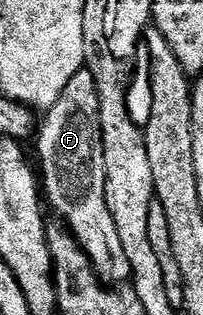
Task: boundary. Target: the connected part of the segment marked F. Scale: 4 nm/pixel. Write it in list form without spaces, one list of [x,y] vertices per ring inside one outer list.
[[[83,69],[76,72],[76,76],[72,76],[72,80],[68,80],[68,85],[64,88],[64,92],[60,92],[60,100],[56,100],[56,104],[51,110],[45,111],[43,120],[40,122],[40,133],[38,138],[38,158],[42,161],[42,170],[40,166],[40,186],[44,191],[45,201],[59,214],[61,221],[67,230],[73,234],[74,239],[80,244],[80,248],[90,258],[94,271],[98,273],[99,278],[106,284],[122,284],[130,277],[130,265],[128,264],[128,256],[124,256],[124,248],[120,244],[120,236],[116,233],[116,224],[112,220],[112,212],[108,212],[108,204],[106,203],[106,165],[104,164],[104,144],[102,143],[102,129],[100,128],[100,96],[96,92],[96,80],[92,80],[92,72]]]

